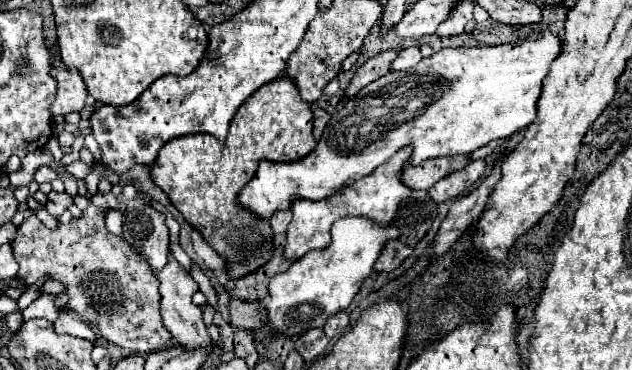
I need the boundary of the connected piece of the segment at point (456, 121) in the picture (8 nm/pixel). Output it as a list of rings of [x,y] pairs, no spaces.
[[[543,32],[533,38],[525,38],[517,44],[499,46],[475,46],[475,48],[443,48],[431,58],[423,58],[415,68],[403,72],[403,86],[399,78],[387,76],[385,88],[377,94],[363,94],[351,98],[337,116],[329,120],[317,148],[303,160],[297,162],[269,162],[263,160],[255,178],[241,190],[239,202],[257,214],[261,220],[269,220],[273,212],[287,210],[291,198],[305,200],[325,200],[339,192],[341,188],[357,182],[359,178],[371,174],[377,166],[387,162],[399,148],[413,144],[411,164],[425,162],[437,156],[465,154],[473,152],[491,140],[505,140],[521,128],[535,122],[537,100],[541,96],[543,78],[549,72],[549,64],[559,56],[561,40],[553,32]]]

